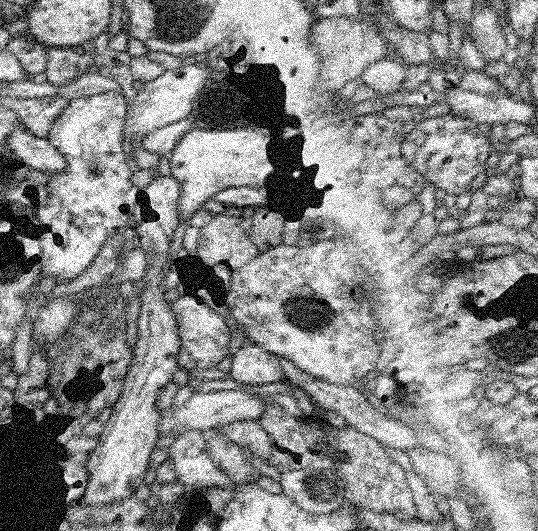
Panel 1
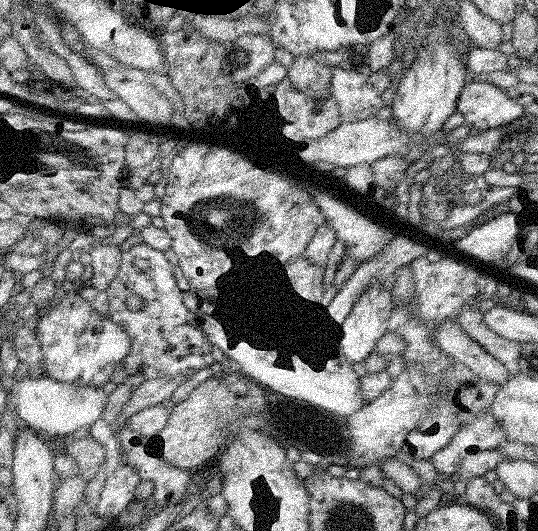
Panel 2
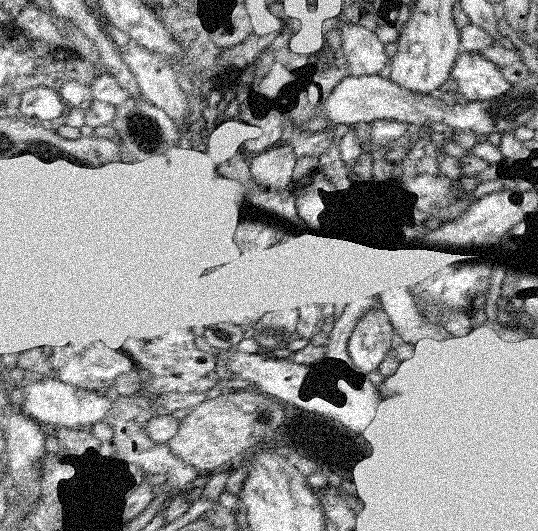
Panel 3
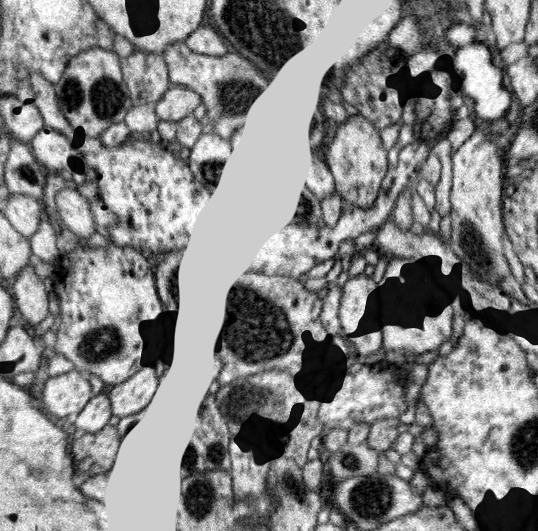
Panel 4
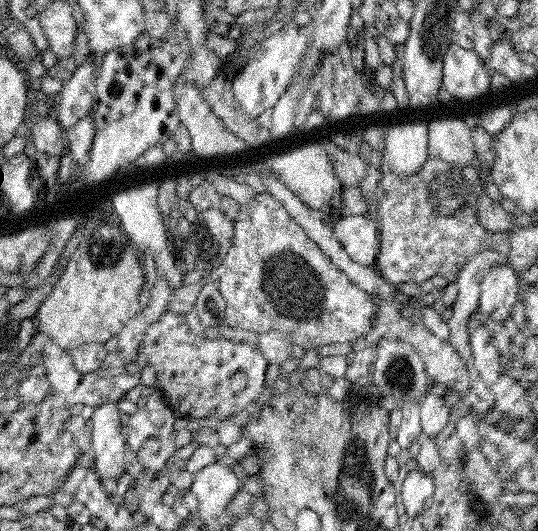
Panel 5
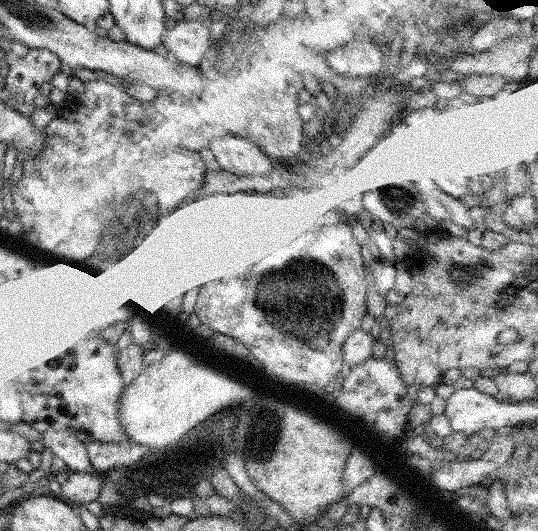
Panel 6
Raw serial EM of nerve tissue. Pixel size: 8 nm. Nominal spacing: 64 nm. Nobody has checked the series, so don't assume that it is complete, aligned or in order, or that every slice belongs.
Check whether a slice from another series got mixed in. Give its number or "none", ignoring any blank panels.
4

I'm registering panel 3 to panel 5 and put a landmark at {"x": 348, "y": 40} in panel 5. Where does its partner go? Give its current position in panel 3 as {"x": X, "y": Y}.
{"x": 487, "y": 192}

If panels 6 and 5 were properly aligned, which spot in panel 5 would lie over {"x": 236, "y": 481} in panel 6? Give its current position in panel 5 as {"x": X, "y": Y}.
{"x": 72, "y": 236}

